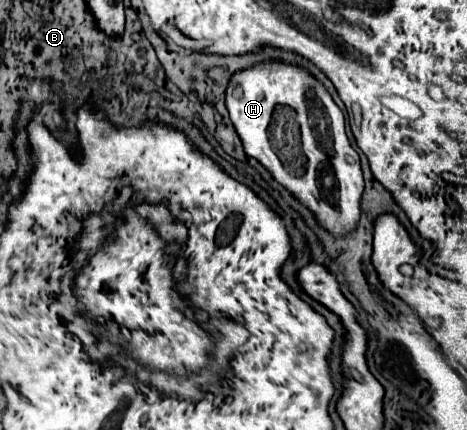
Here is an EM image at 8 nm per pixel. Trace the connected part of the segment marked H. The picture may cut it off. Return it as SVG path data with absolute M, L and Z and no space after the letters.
M262 60L250 68L238 70L232 74L226 88L226 108L238 136L242 138L246 154L262 162L284 188L288 188L316 214L322 226L332 230L336 236L346 234L356 226L360 216L360 196L364 190L360 158L346 136L342 110L310 70L282 60Z

